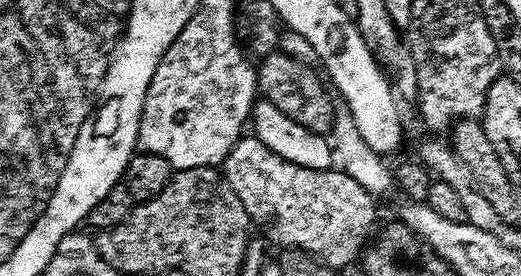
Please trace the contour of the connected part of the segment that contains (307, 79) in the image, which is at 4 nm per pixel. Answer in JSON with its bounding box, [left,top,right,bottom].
[258,52,333,134]

